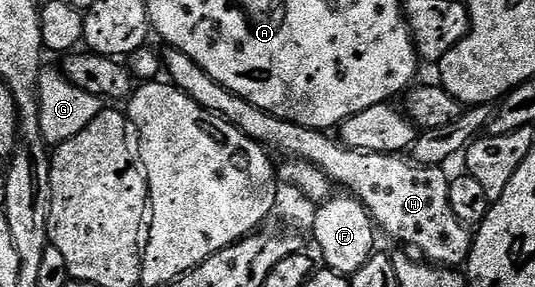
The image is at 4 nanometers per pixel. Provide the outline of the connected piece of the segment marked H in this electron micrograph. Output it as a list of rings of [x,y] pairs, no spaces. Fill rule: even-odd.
[[[167,45],[162,48],[161,67],[166,78],[190,99],[197,101],[197,105],[209,113],[220,115],[250,139],[256,139],[272,152],[288,151],[288,156],[317,165],[317,169],[330,177],[332,184],[339,186],[340,183],[343,186],[340,188],[362,201],[363,208],[370,213],[382,234],[384,231],[416,247],[420,251],[418,254],[428,263],[452,269],[462,268],[466,264],[467,256],[471,253],[473,231],[461,221],[461,217],[457,217],[457,213],[453,213],[453,205],[449,205],[451,179],[443,172],[442,166],[418,163],[415,158],[403,153],[386,155],[353,149],[339,142],[334,134],[270,115],[268,111],[257,109],[257,105],[245,101],[245,97],[225,89],[225,85],[213,81],[213,77],[209,77],[209,73],[205,73],[205,69],[201,69],[201,65],[189,57],[189,53],[181,53],[181,49],[176,47]]]

